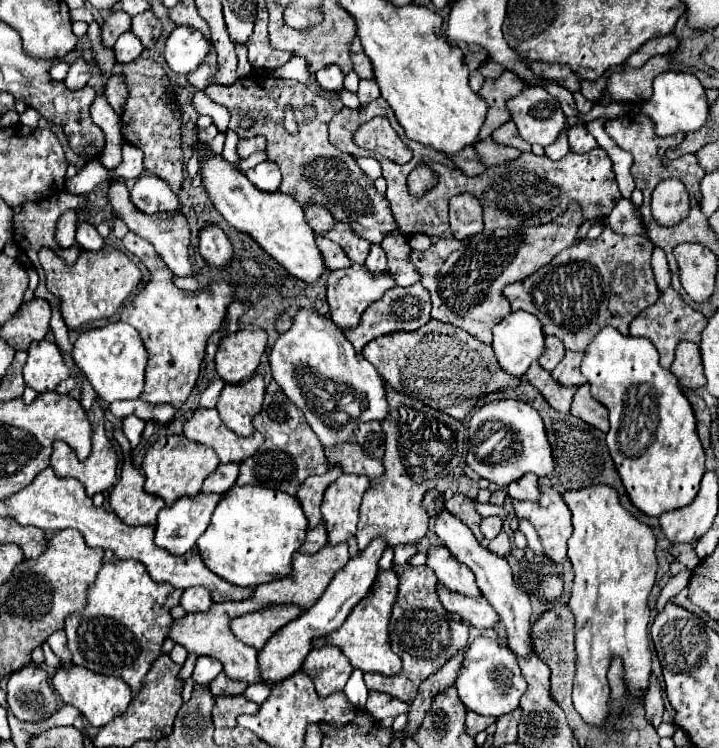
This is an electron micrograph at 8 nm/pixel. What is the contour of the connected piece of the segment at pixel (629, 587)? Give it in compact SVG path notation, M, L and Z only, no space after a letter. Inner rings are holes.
M592 485L580 491L568 491L562 495L566 505L572 511L572 525L574 533L568 539L568 559L574 567L574 585L570 593L570 613L574 615L574 645L576 645L576 675L574 675L574 689L572 699L574 707L584 719L584 723L604 729L608 725L608 699L610 699L610 687L608 687L608 667L612 657L620 657L624 665L624 685L628 697L642 701L650 683L650 639L648 639L648 623L650 623L650 607L648 607L648 595L652 591L652 585L656 581L656 539L648 525L636 521L618 501L618 493L612 491L612 487L606 485Z

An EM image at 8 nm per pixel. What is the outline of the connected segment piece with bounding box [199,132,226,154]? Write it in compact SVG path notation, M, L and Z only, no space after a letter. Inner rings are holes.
M219 132L214 139L209 142L199 144L200 149L207 149L214 154L221 154L223 151L226 135Z

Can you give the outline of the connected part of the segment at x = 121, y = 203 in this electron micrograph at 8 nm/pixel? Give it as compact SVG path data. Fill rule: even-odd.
M114 183L108 187L108 201L112 205L112 211L124 219L124 223L128 225L130 231L134 231L136 235L144 237L146 241L150 241L154 245L154 249L160 253L160 257L164 259L164 263L170 267L170 271L176 277L188 277L194 275L194 265L190 263L190 229L188 229L188 221L184 217L184 213L154 213L154 215L146 215L140 213L134 203L130 201L130 193L126 189L124 183Z

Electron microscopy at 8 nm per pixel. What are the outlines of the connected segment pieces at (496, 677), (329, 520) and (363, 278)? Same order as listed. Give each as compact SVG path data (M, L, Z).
M476 637L472 645L468 645L464 651L464 661L460 665L454 687L460 695L460 701L470 711L500 717L512 713L518 707L518 701L526 691L526 681L520 673L516 655L506 645L500 645L488 637Z
M340 475L328 485L322 501L322 523L328 531L328 545L338 545L356 535L358 509L370 479Z
M350 265L346 269L338 269L332 271L328 281L326 281L326 301L330 305L330 319L342 329L354 329L360 323L360 315L364 313L364 309L380 299L390 287L394 287L396 283L392 281L392 277L388 273L382 275L370 275L362 265Z

